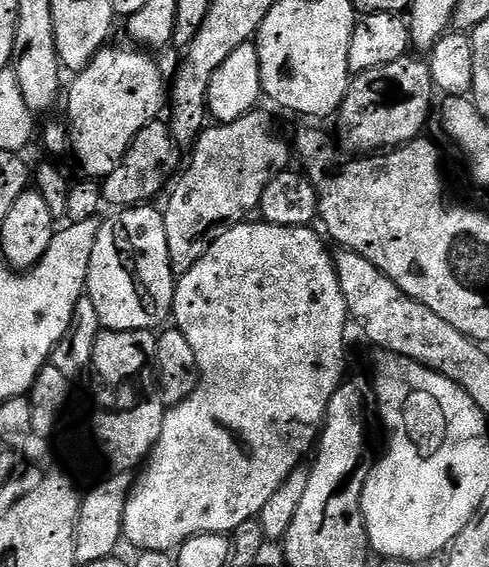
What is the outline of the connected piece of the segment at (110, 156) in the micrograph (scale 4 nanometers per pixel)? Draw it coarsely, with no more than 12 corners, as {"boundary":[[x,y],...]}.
{"boundary":[[98,51],[67,87],[71,155],[119,169],[167,103],[152,54]]}

